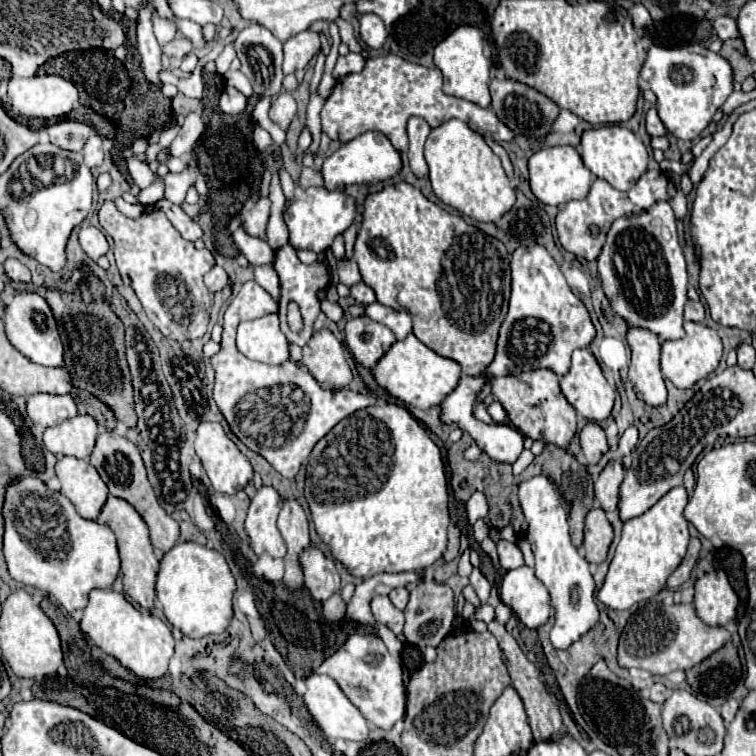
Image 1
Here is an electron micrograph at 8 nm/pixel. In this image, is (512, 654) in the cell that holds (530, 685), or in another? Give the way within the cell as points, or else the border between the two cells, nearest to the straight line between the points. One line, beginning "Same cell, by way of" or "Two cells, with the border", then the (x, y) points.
Same cell, by way of (528, 685)

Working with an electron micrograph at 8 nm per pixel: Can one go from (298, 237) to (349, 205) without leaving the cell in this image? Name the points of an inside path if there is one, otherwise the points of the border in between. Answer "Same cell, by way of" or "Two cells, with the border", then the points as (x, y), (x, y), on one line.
Same cell, by way of (299, 239), (335, 226)

